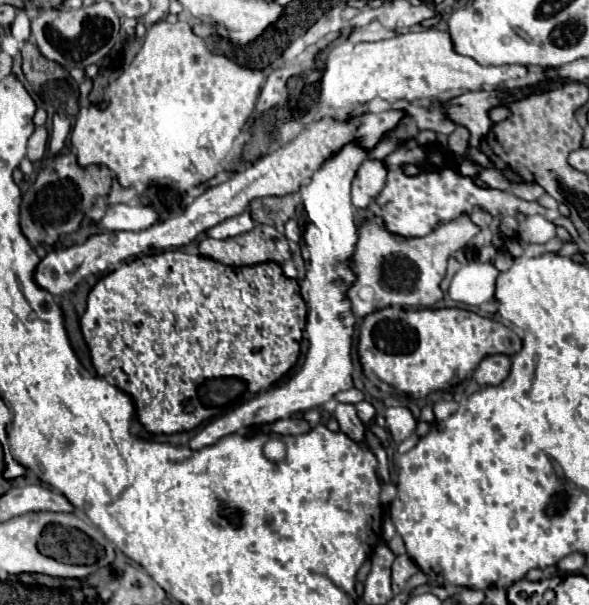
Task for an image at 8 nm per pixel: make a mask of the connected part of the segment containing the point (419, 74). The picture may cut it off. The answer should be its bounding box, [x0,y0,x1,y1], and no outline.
[320,29,526,119]

